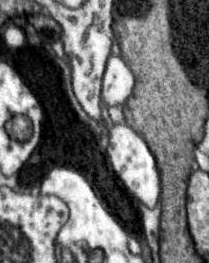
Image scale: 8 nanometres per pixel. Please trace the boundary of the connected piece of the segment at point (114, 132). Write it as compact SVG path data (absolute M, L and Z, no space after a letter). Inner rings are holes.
M113 125L109 131L109 147L107 147L109 161L113 165L115 175L123 181L127 191L138 201L143 201L147 207L155 207L159 201L161 185L159 185L159 171L155 165L155 157L149 151L145 139L137 135L129 125Z

